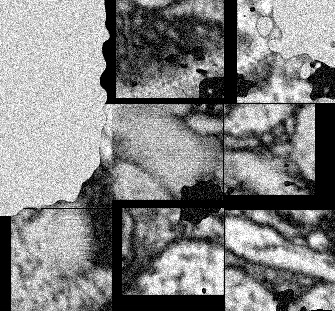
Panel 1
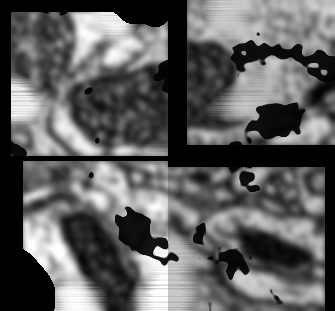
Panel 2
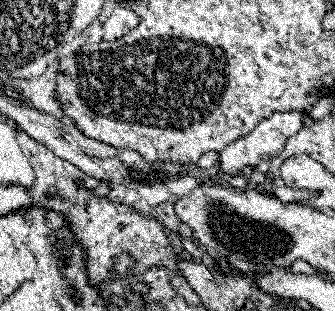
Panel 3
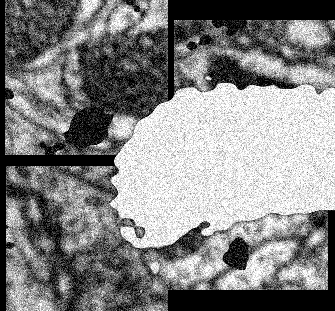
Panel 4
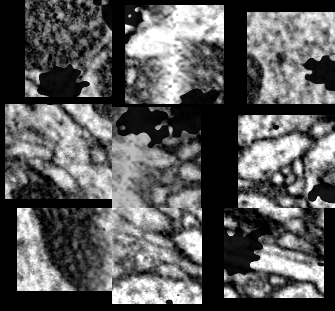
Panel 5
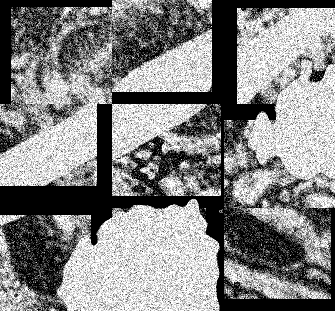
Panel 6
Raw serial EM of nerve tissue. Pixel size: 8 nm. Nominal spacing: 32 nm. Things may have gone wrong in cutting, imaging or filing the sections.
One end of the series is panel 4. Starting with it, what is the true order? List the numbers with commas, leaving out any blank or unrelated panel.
4, 3, 6, 2, 5, 1

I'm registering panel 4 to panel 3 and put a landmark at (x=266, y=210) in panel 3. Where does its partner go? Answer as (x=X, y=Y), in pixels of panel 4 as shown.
(x=270, y=70)

